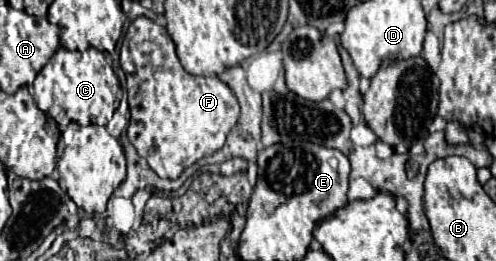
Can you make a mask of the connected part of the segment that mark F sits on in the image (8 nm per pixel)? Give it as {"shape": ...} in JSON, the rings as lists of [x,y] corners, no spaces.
{"shape":[[[143,16],[133,20],[121,44],[121,68],[127,76],[131,112],[127,138],[157,176],[175,180],[199,158],[223,148],[229,130],[237,124],[239,102],[217,76],[205,78],[185,72],[163,26]]]}

